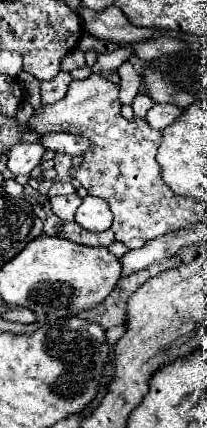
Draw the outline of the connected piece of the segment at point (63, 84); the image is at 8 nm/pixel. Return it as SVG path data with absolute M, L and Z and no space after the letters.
M59 72L55 80L43 82L43 84L41 84L41 100L43 100L43 104L53 104L53 102L65 98L71 80L73 80L73 78L71 78L69 72Z

